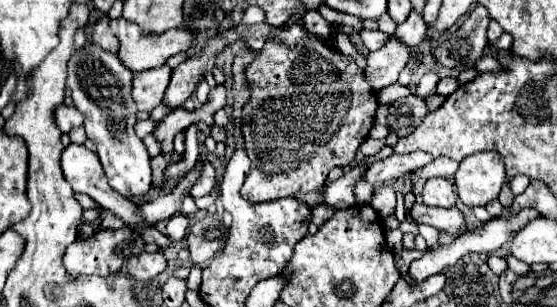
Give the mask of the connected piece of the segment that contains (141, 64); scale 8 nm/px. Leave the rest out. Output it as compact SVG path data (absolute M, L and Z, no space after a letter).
M122 16L116 20L110 20L110 28L112 32L118 36L120 40L120 50L118 50L118 58L120 62L132 70L134 74L142 72L142 70L150 70L156 66L162 66L170 56L178 54L178 52L188 52L188 48L194 42L194 34L182 28L170 28L168 32L156 34L156 32L144 32L144 28L140 28L138 24L132 24L130 20L124 20Z

